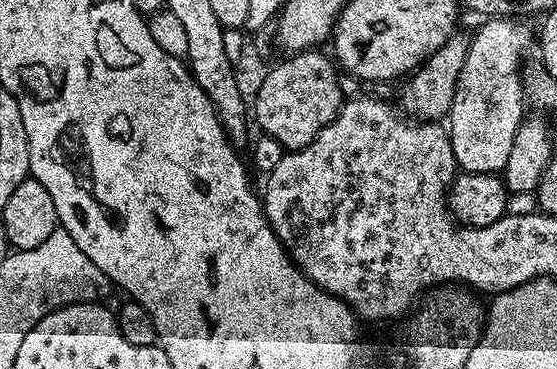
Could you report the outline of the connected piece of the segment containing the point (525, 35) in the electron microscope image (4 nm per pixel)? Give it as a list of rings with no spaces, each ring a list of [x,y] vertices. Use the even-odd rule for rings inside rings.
[[[491,17],[482,22],[465,52],[461,78],[447,114],[447,132],[458,170],[500,174],[507,155],[511,155],[515,131],[527,113],[523,62],[525,49],[534,48],[535,29],[528,20],[511,17]]]

